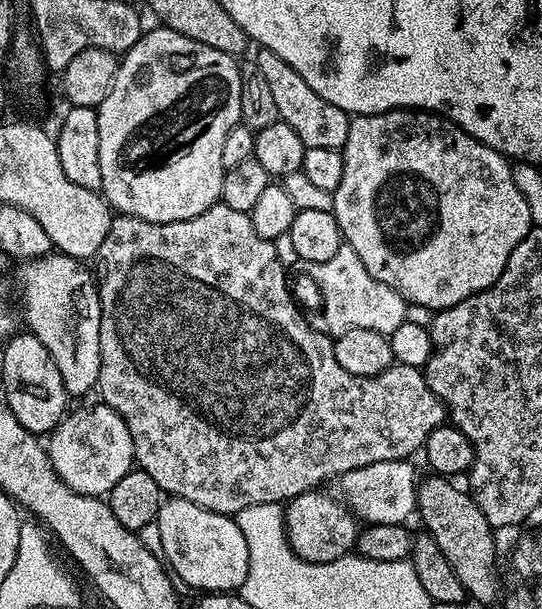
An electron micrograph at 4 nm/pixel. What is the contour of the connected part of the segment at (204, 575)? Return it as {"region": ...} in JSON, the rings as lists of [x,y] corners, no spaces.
{"region":[[[179,500],[180,550],[172,554],[170,570],[177,579],[200,590],[196,592],[236,592],[248,571],[248,545],[235,517],[202,508],[190,500]]]}

